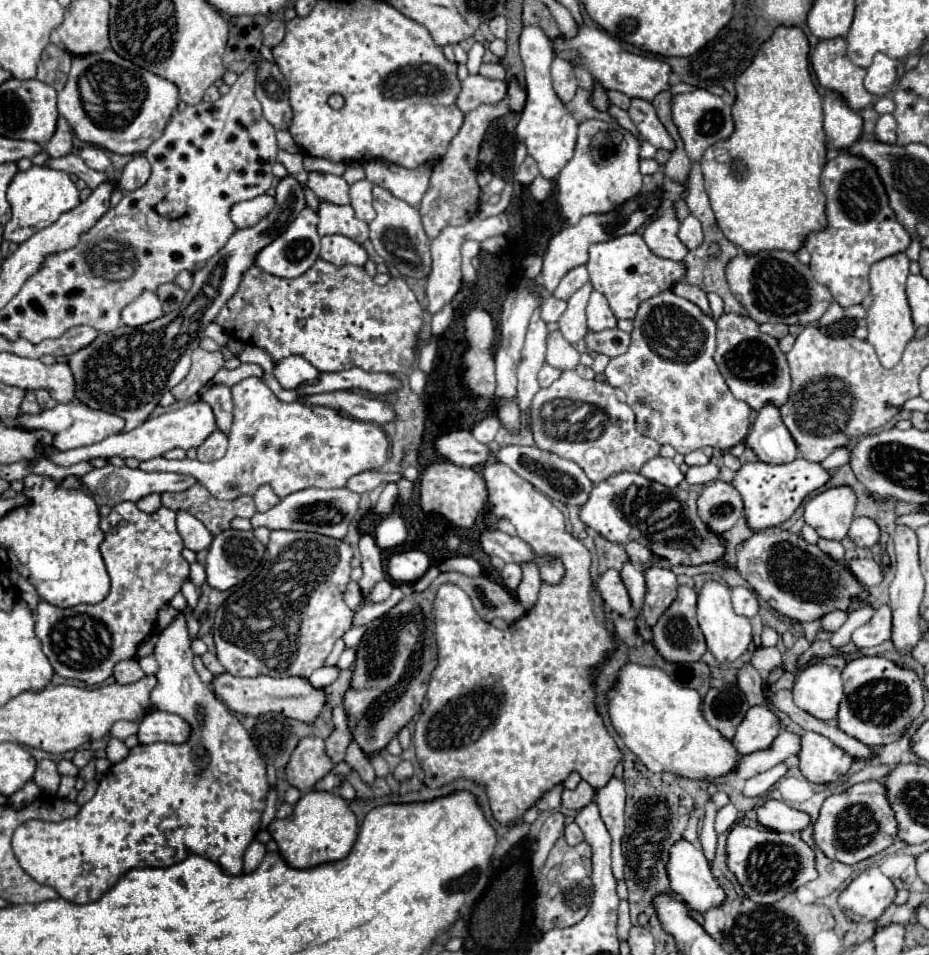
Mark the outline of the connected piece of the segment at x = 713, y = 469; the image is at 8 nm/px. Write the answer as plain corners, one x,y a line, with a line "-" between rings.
708,463
708,465
694,465
688,469
686,473
686,481
690,485
706,485
706,483
712,483
716,477
718,477
718,467

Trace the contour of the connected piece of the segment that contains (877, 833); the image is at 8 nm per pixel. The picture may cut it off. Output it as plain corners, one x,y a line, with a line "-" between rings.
864,781
840,795
832,795
824,801
820,817
814,823
814,841
826,853
826,857
840,863
860,863
884,849
888,849
898,837
896,817
888,805
888,789
880,781

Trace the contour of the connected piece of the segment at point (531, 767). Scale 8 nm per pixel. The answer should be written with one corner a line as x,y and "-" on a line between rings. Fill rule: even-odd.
486,465
484,471
484,481
486,481
486,487
488,487
488,505
490,505
490,511
498,517
498,519
508,519
510,523
514,523
516,531
518,531
518,537
528,541
528,545
532,545
532,551
534,553
540,553
540,557
560,557
562,565
564,565
564,581
560,581
560,585
542,585
540,587
540,595
538,595
538,601
534,603
534,607
530,611
526,611
518,621
514,621
508,629
496,629
492,623
480,619
480,615
472,609
472,603
470,603
470,597
458,587
458,585
452,585
452,583
442,583
438,587
438,593
436,593
436,601
434,601
434,611
436,611
436,643
438,643
438,669
434,669
432,673
432,679
430,679
430,685
428,685
428,693
426,693
426,699
422,703
422,713
416,721
416,729
414,729
414,747
416,747
416,757
418,757
418,763
424,771
424,783
428,787
442,787
446,783
450,783
452,779
456,777
470,777
478,783
482,783
486,787
486,793
490,797
490,807
492,807
492,813
494,813
494,819
502,825
508,825
508,823
514,823
514,821
520,821
522,815
546,793
550,791
552,787
560,785
570,771
578,771
582,775
582,779
586,779
594,789
600,789
604,787
612,773
614,773
614,767
618,765
618,761
622,759
622,753
616,745
616,741
612,739
612,735
608,733
606,725
604,725
604,719
602,715
596,711
596,667
602,665
614,651
616,651
616,637
614,637
614,623
610,619
610,613
606,611
606,605
604,605
604,599
600,597
600,593
596,591
596,585
590,577
590,565
592,565
592,559
590,559
590,551
584,547
584,543
576,537
572,537
568,531
566,531
566,523
564,523
564,515
562,511
546,497
542,495
540,491
536,491
528,481
520,479
510,467
502,467
502,465

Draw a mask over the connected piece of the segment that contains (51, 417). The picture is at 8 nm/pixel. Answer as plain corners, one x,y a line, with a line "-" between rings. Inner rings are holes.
74,399
70,403
58,403
56,407
46,409
40,415
20,415
16,419
16,425
24,427
24,429
48,429
54,435
54,445
60,451
66,451
66,449
98,443
98,441
106,439
108,435
120,433
124,429
124,419
116,417
112,413
104,413
100,409
88,409
88,405

